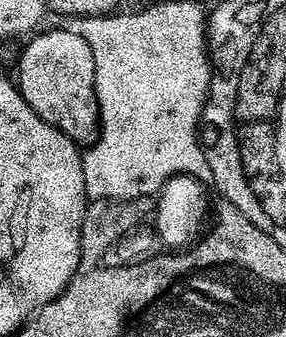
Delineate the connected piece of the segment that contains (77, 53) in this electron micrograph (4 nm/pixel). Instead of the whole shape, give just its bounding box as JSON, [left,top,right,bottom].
[18,30,98,145]

